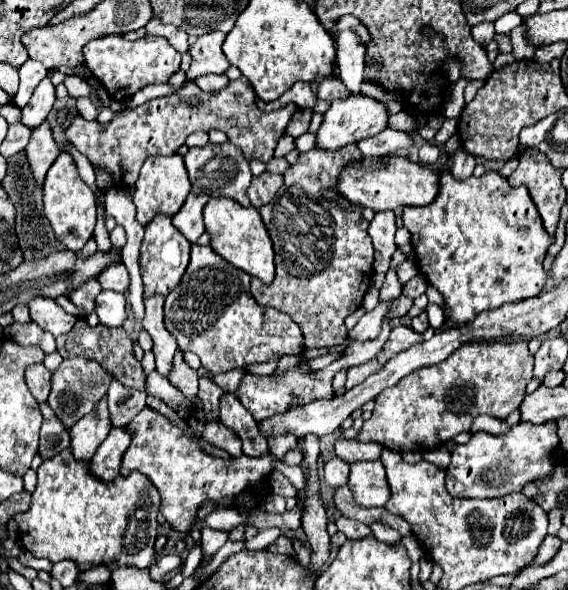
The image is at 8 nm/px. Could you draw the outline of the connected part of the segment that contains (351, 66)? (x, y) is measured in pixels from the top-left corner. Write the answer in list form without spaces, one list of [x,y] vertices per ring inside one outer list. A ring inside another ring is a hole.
[[[341,31],[337,37],[337,63],[341,79],[351,95],[361,93],[365,43],[353,31]]]

